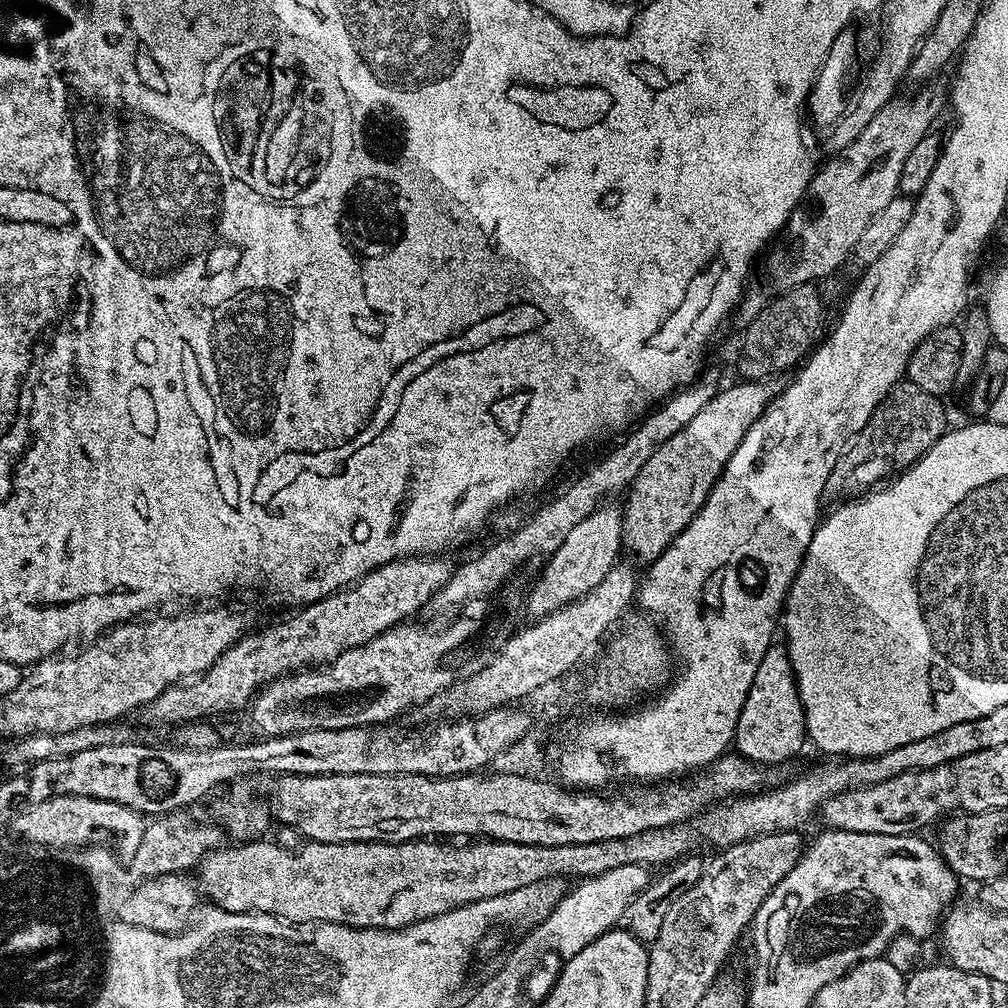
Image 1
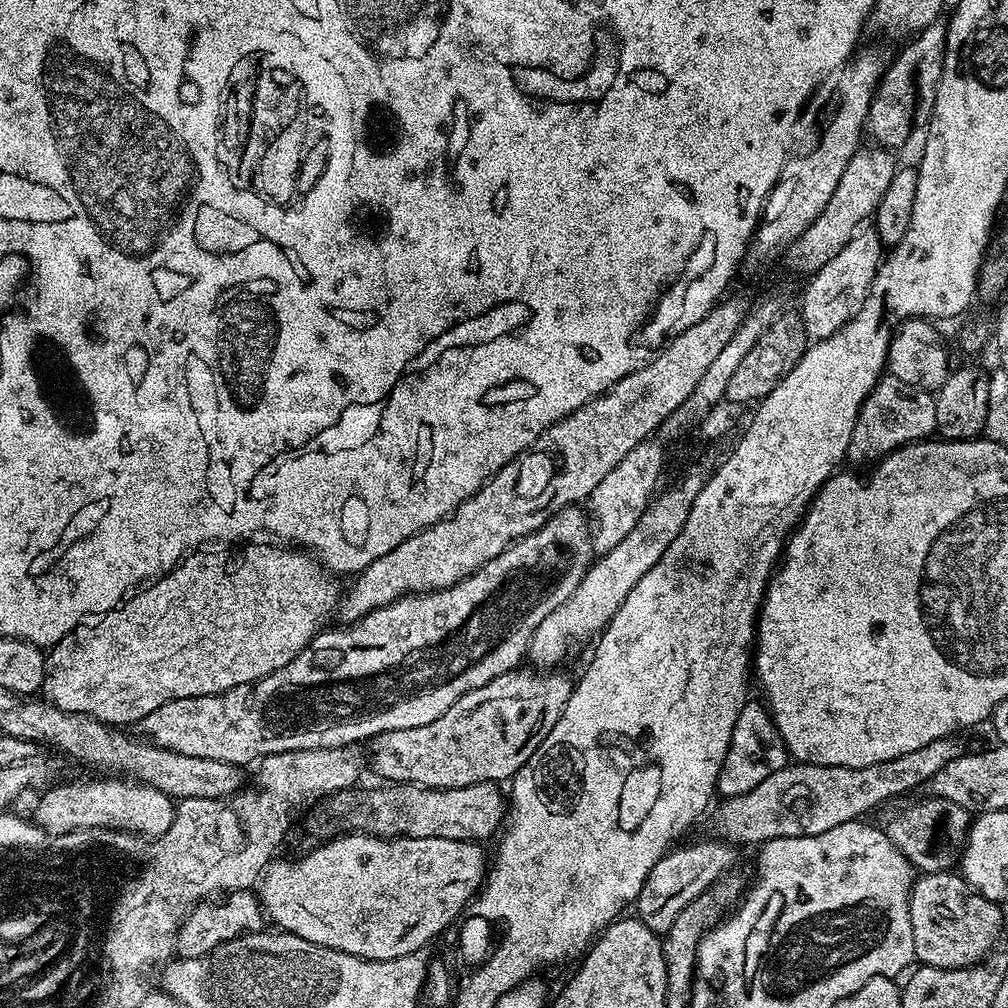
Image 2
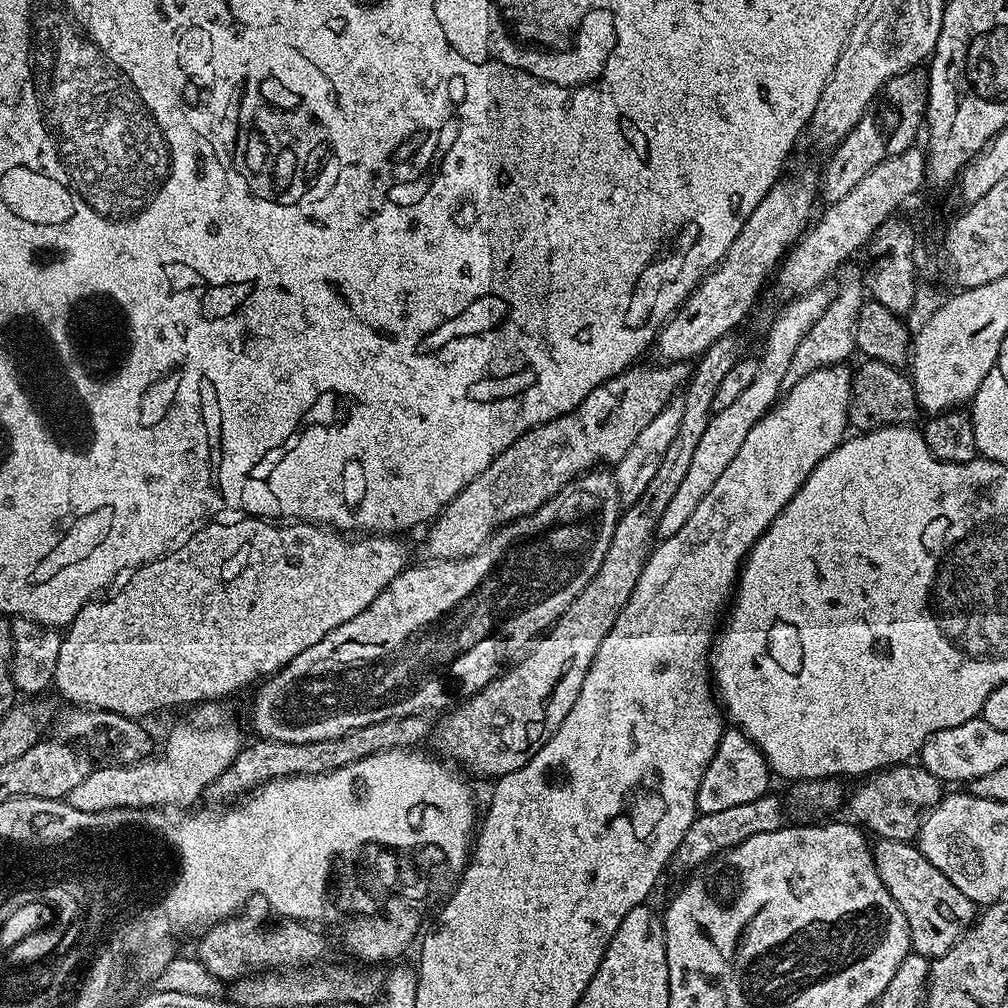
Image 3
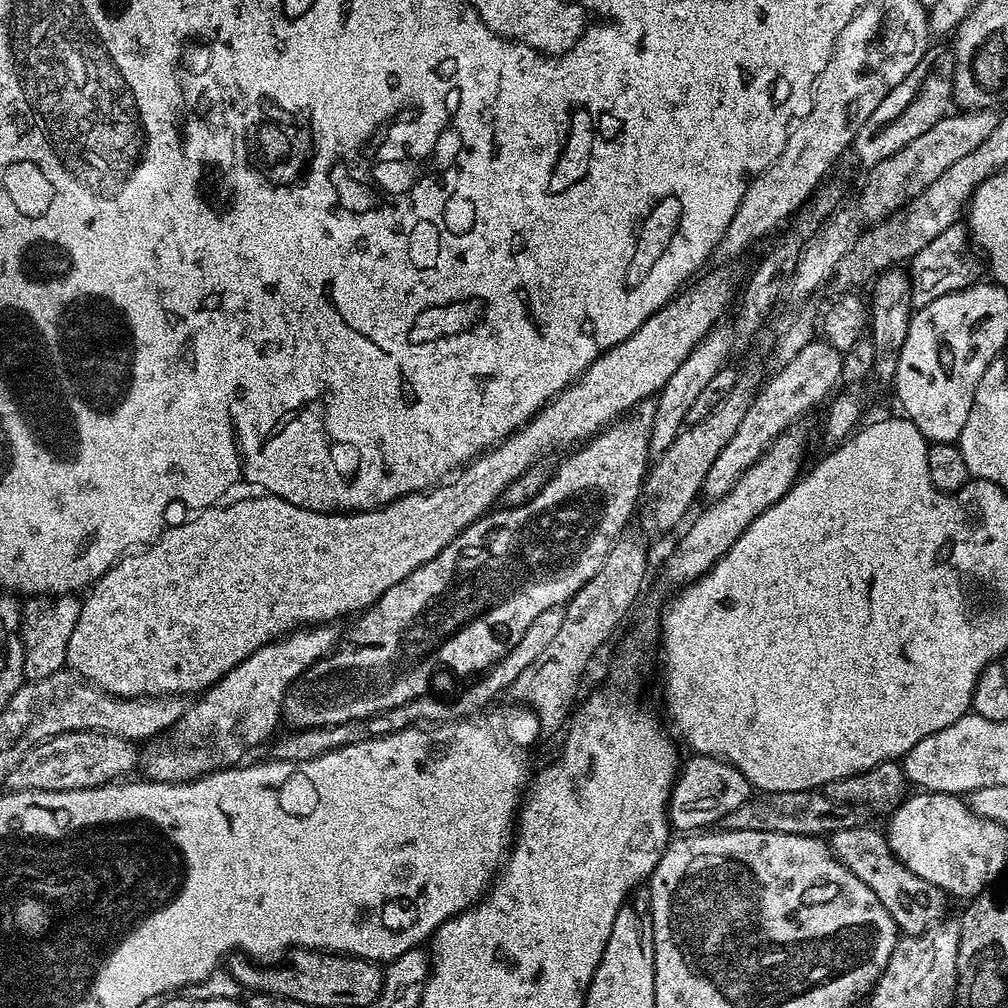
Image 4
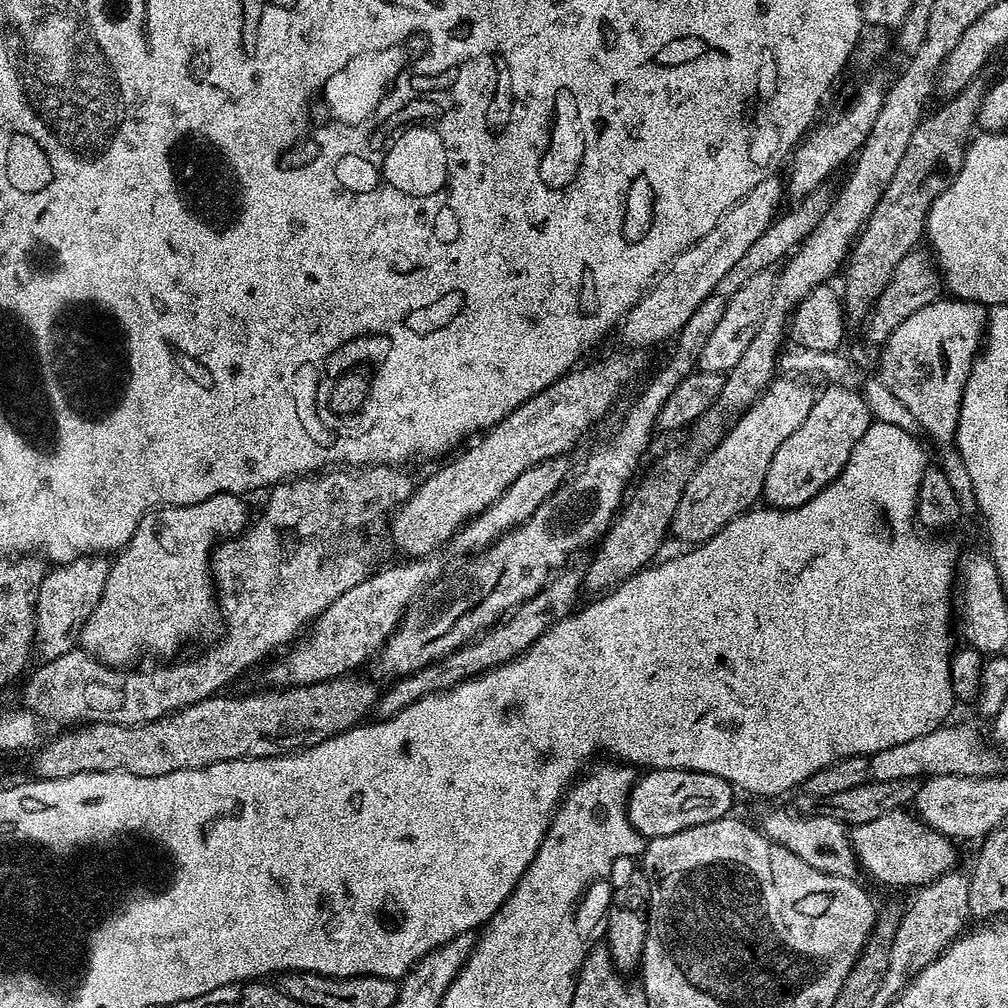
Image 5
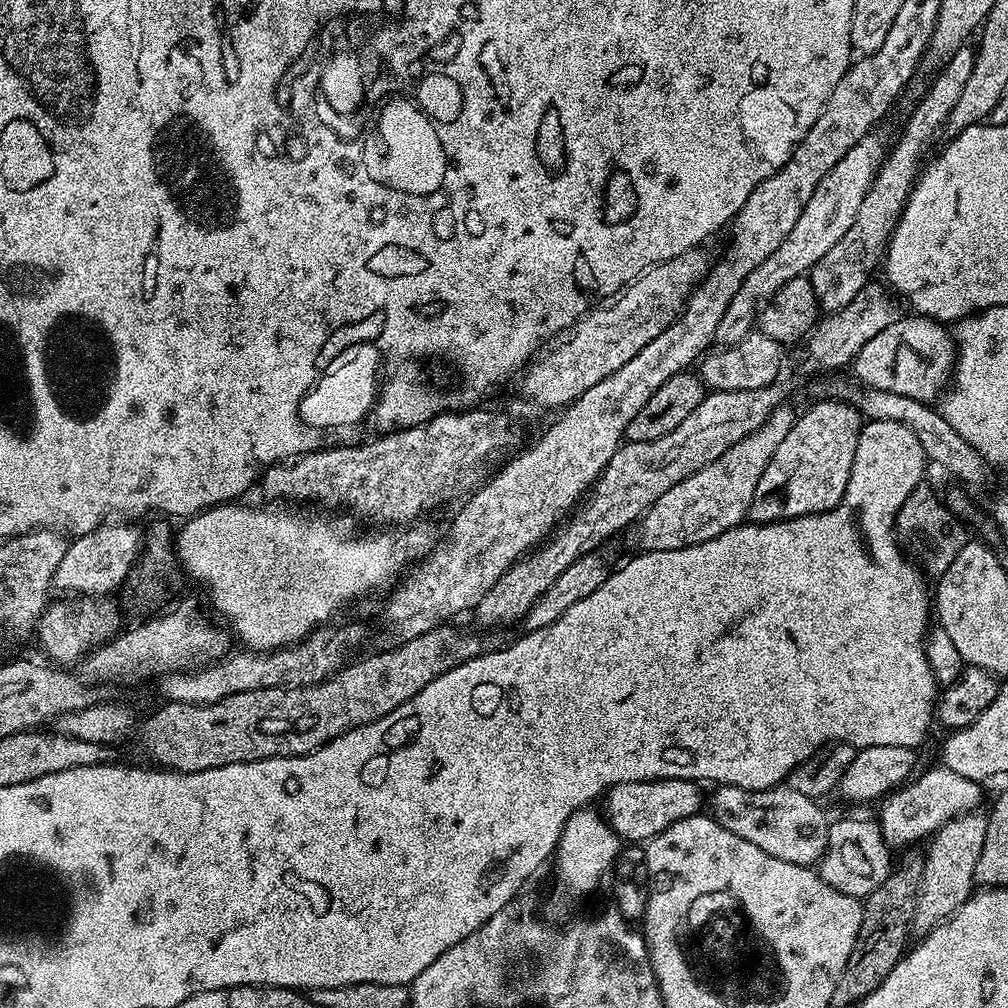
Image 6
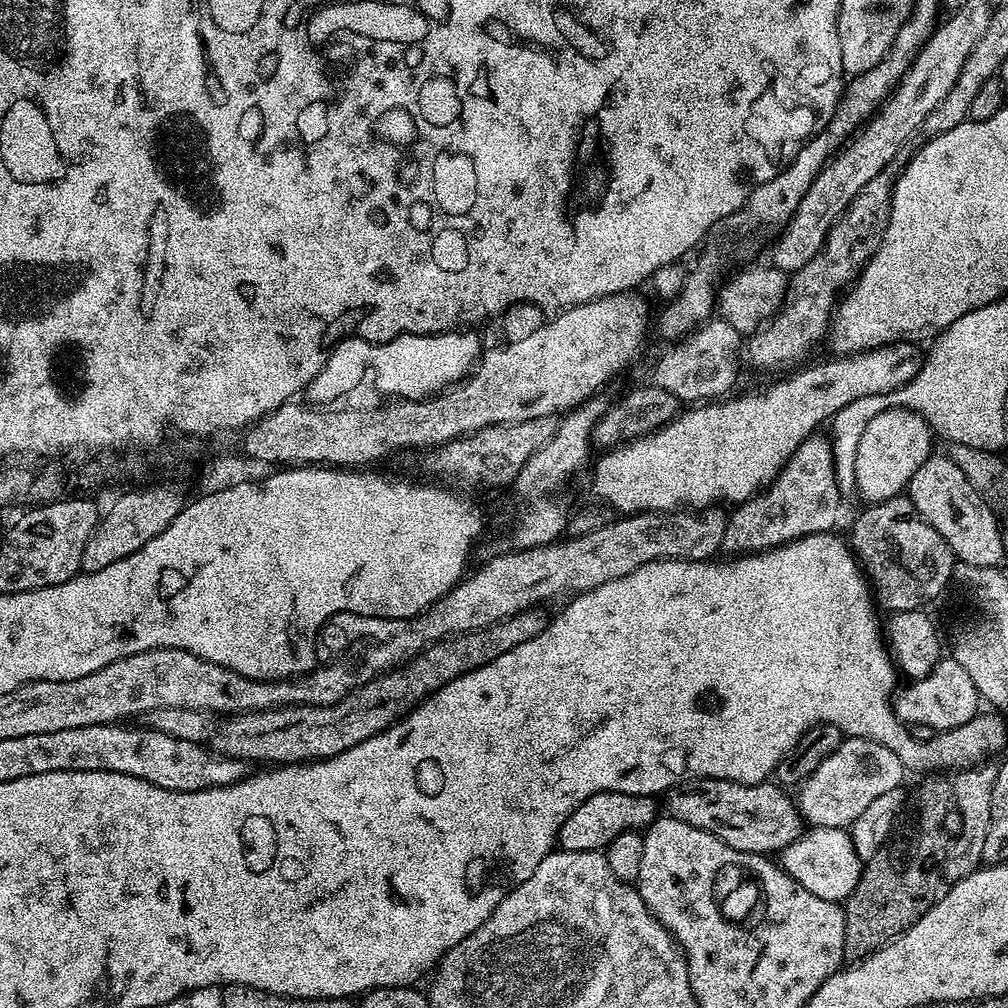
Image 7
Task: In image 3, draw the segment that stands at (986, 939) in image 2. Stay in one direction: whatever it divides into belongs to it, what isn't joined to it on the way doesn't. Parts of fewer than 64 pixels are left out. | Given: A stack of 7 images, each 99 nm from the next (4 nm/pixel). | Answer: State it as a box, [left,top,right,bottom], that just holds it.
[871,839,978,958]

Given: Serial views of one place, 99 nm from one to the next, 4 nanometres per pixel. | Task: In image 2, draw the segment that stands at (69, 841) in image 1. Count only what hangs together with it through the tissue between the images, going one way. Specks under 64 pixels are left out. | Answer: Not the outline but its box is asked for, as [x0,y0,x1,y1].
[35,778,176,838]

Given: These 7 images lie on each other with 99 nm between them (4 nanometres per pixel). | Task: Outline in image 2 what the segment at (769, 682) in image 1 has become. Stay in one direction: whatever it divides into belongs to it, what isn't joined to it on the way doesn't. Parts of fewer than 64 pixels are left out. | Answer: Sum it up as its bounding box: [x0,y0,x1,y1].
[716,703,788,798]

